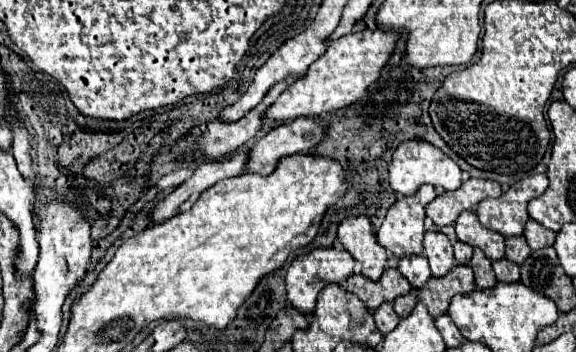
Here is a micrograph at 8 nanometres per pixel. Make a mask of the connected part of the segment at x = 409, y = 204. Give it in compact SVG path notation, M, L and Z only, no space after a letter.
M424 184L412 196L396 200L380 230L376 232L378 244L390 250L394 256L402 258L406 254L422 254L422 236L424 236L424 208L436 198L434 186Z

